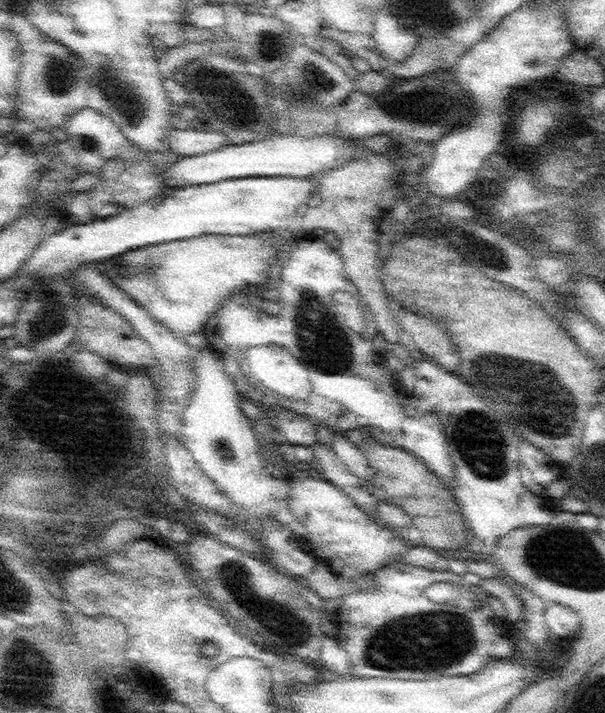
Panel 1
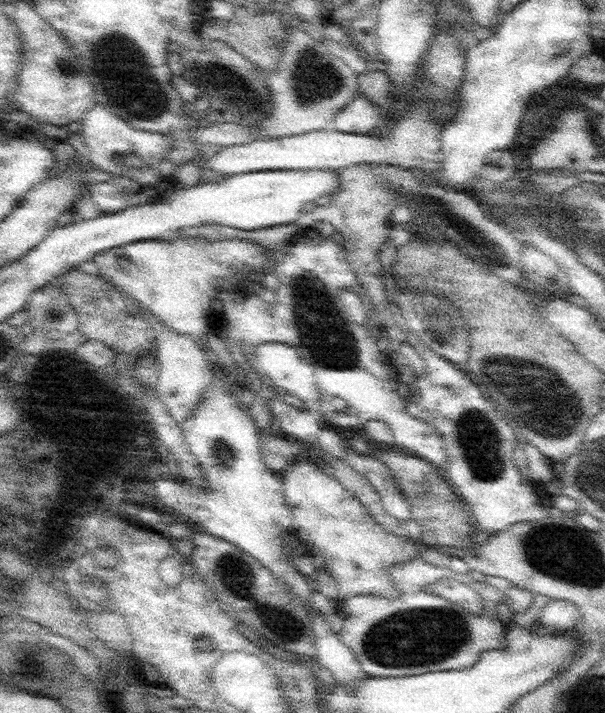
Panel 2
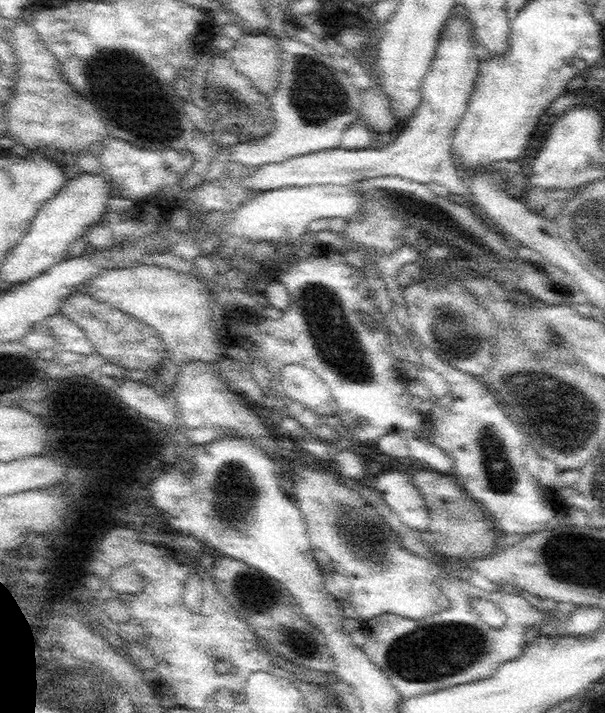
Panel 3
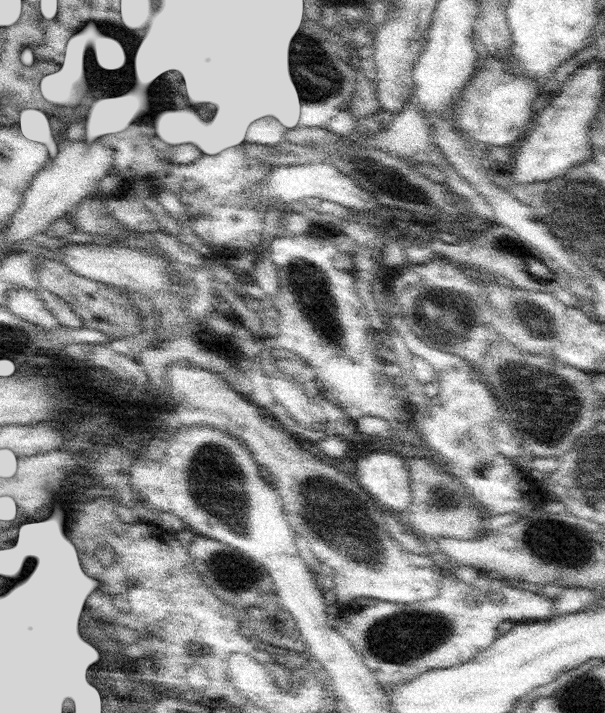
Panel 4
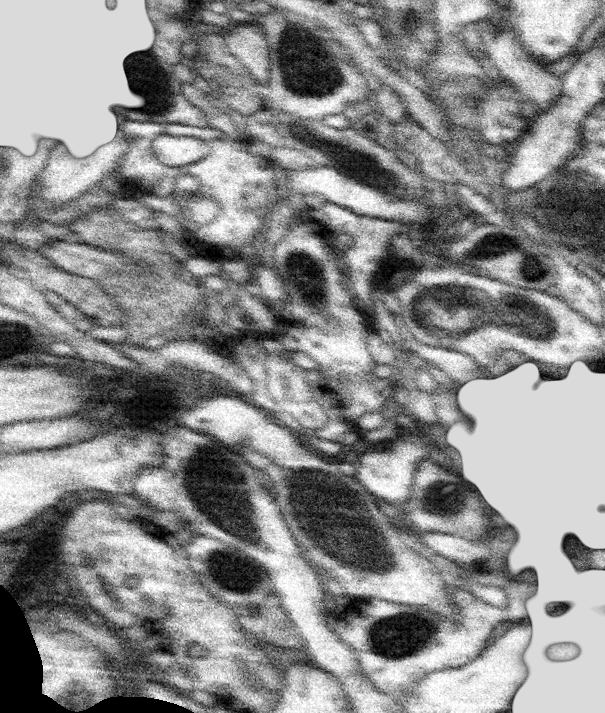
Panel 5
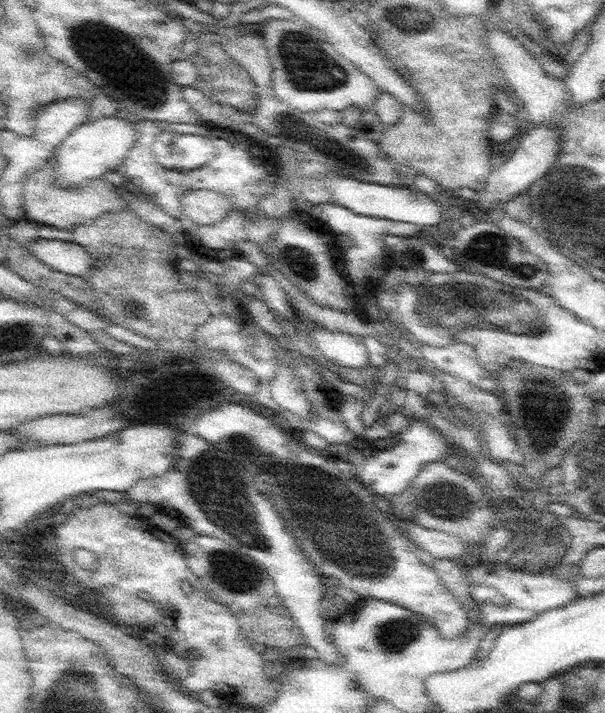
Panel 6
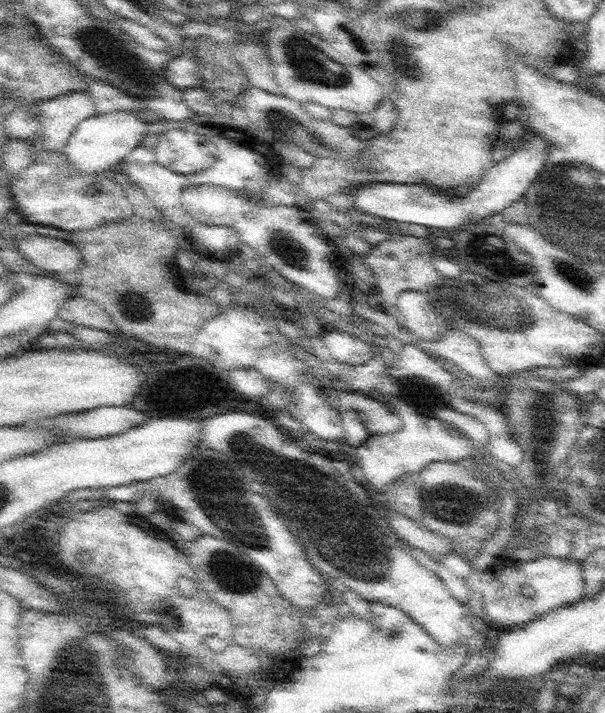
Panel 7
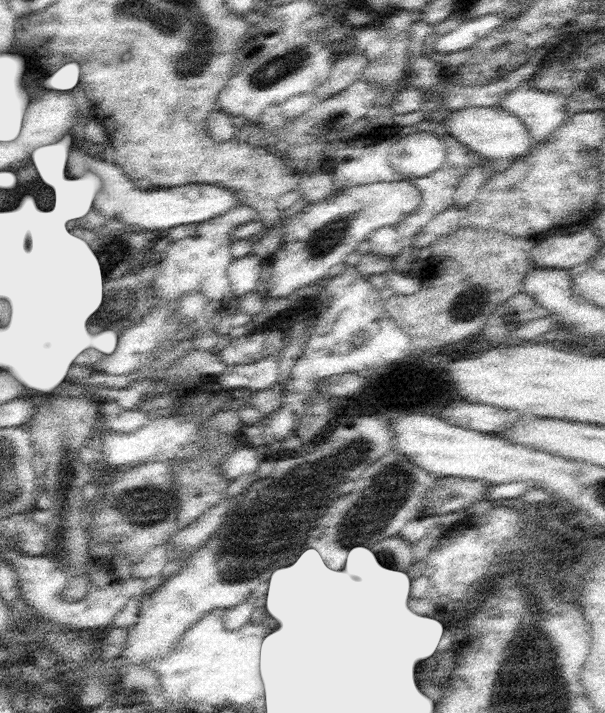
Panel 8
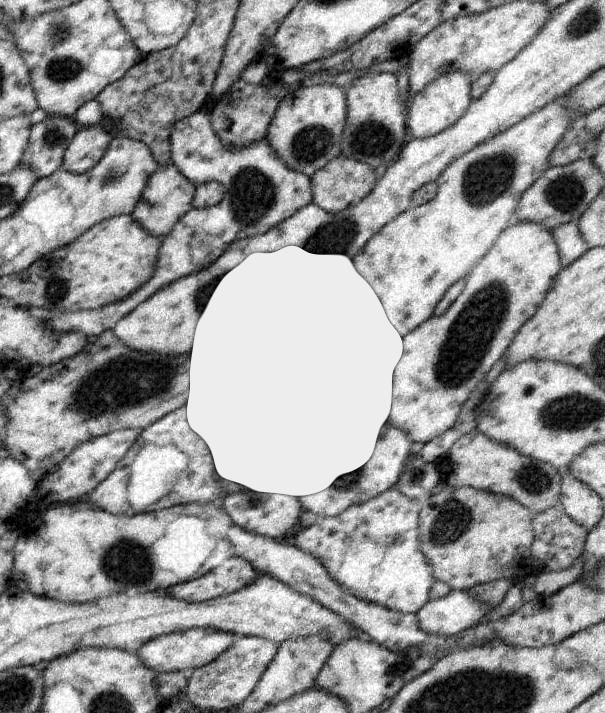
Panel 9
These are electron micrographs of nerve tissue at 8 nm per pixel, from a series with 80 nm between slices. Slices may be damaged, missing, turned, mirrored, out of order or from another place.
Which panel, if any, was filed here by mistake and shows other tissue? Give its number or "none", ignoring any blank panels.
9

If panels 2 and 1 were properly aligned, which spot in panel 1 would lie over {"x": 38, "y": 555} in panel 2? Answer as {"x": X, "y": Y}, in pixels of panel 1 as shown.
{"x": 37, "y": 563}

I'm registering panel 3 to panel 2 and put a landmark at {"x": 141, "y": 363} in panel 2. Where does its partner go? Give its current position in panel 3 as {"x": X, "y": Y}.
{"x": 156, "y": 386}

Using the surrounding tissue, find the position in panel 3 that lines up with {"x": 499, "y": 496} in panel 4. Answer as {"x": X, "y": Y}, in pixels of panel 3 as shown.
{"x": 518, "y": 509}

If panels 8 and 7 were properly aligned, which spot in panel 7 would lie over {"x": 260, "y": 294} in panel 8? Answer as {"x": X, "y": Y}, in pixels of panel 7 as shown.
{"x": 344, "y": 294}

